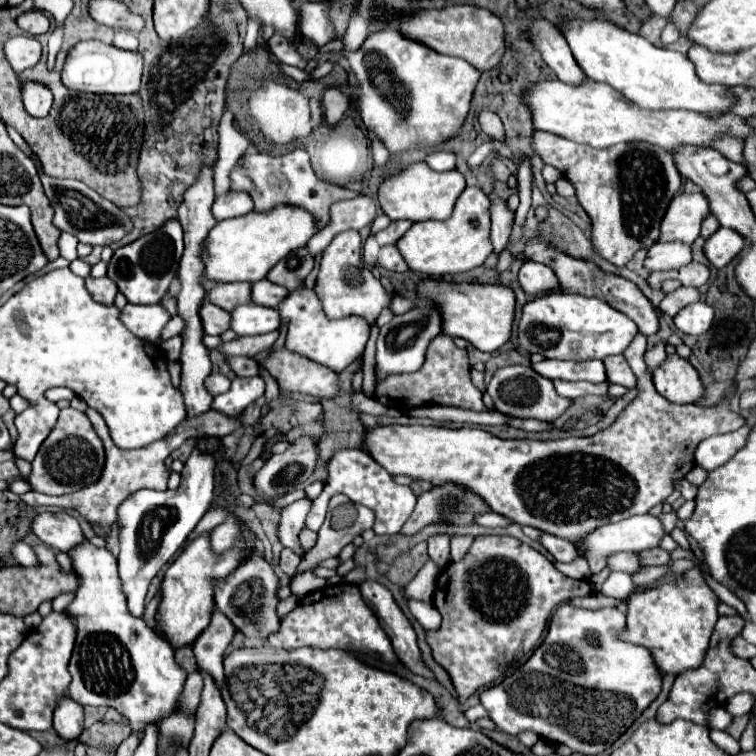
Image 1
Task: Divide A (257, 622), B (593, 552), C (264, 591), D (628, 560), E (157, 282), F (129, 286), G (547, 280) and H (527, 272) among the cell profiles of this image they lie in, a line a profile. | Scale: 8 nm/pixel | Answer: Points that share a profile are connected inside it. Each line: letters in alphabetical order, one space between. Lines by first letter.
A C
B
D
E F
G H

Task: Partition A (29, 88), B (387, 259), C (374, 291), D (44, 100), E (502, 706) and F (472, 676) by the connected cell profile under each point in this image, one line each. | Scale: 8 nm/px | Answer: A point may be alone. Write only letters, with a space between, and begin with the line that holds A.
A D
B
C
E
F

